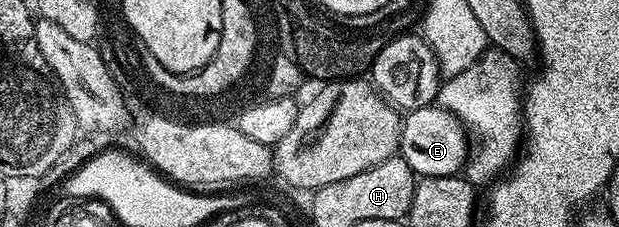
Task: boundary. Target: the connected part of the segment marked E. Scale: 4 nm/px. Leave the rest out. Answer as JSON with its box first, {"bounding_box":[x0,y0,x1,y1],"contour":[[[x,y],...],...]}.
{"bounding_box":[399,103,469,178],"contour":[[[432,103],[420,109],[412,109],[402,118],[399,153],[420,178],[454,177],[469,160],[467,137],[469,133],[462,121],[458,121],[449,110]]]}

